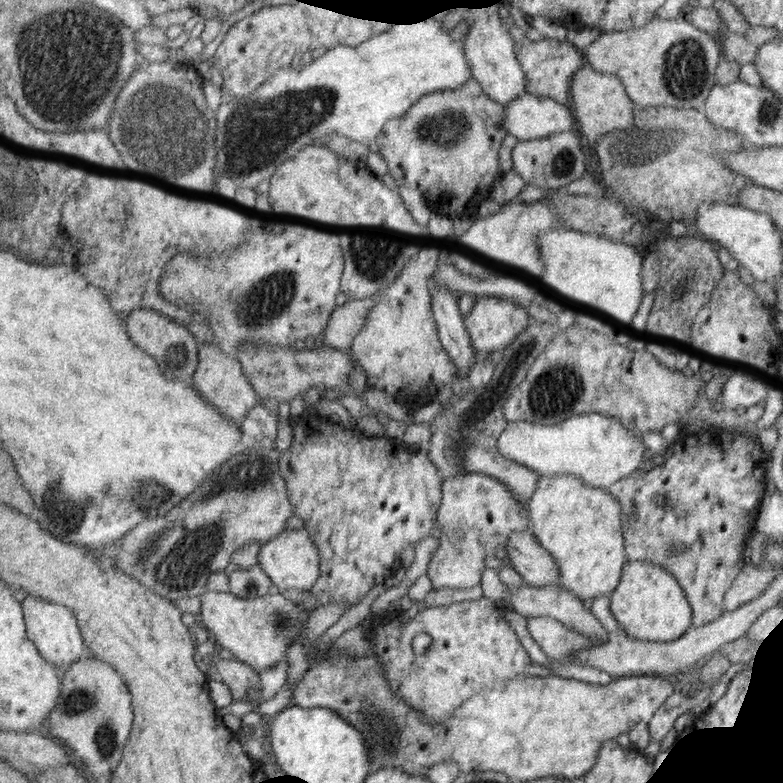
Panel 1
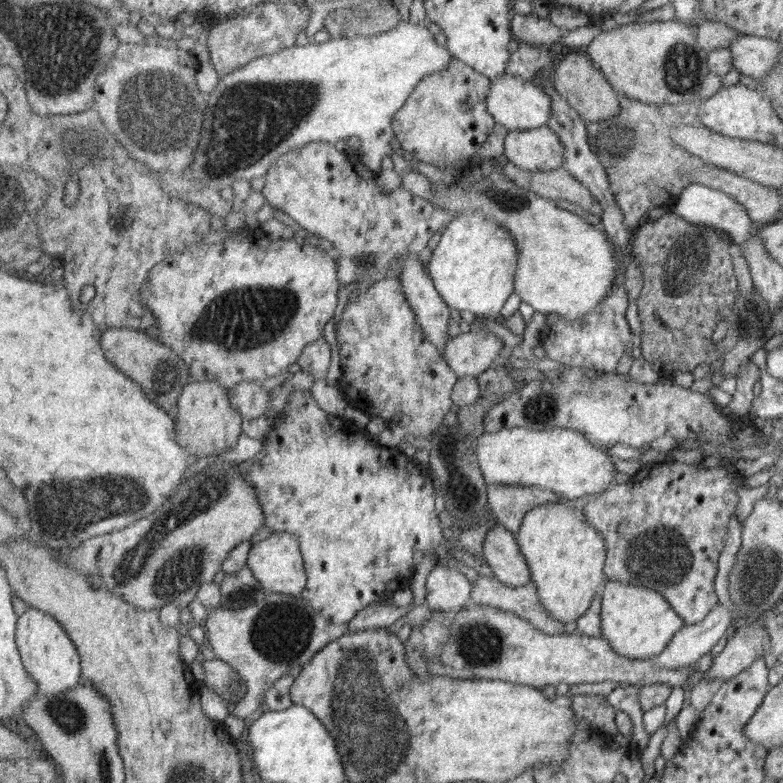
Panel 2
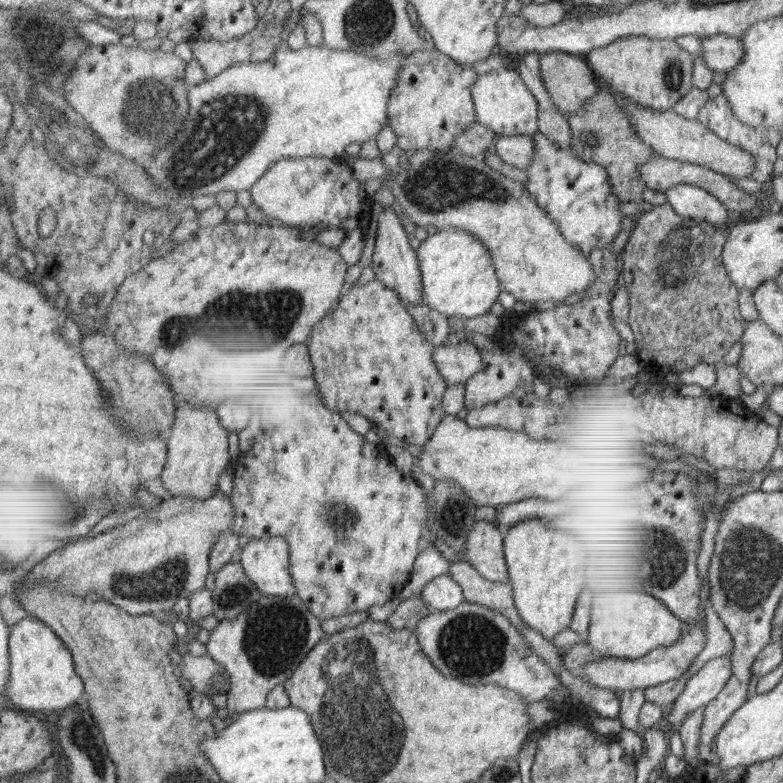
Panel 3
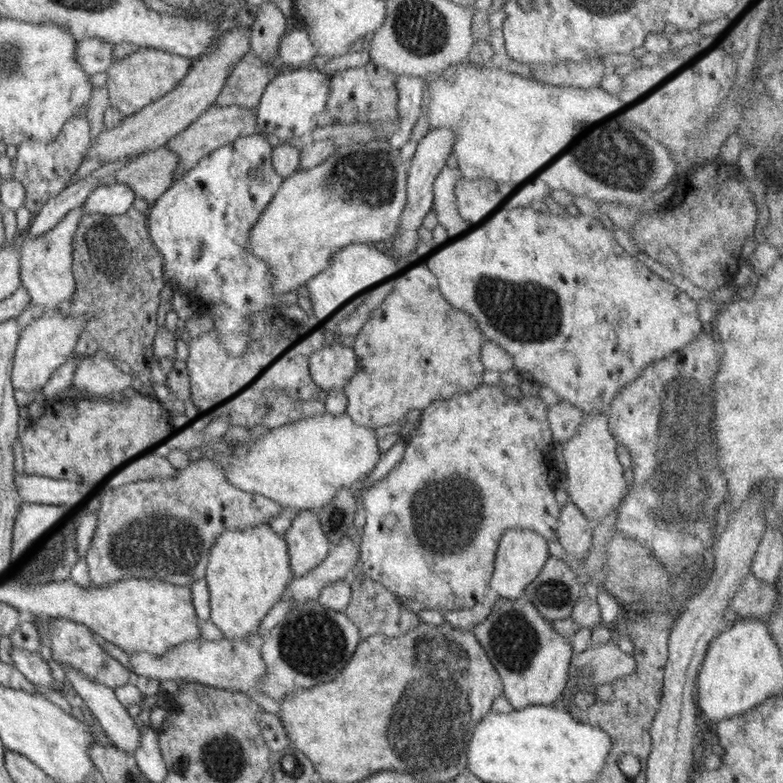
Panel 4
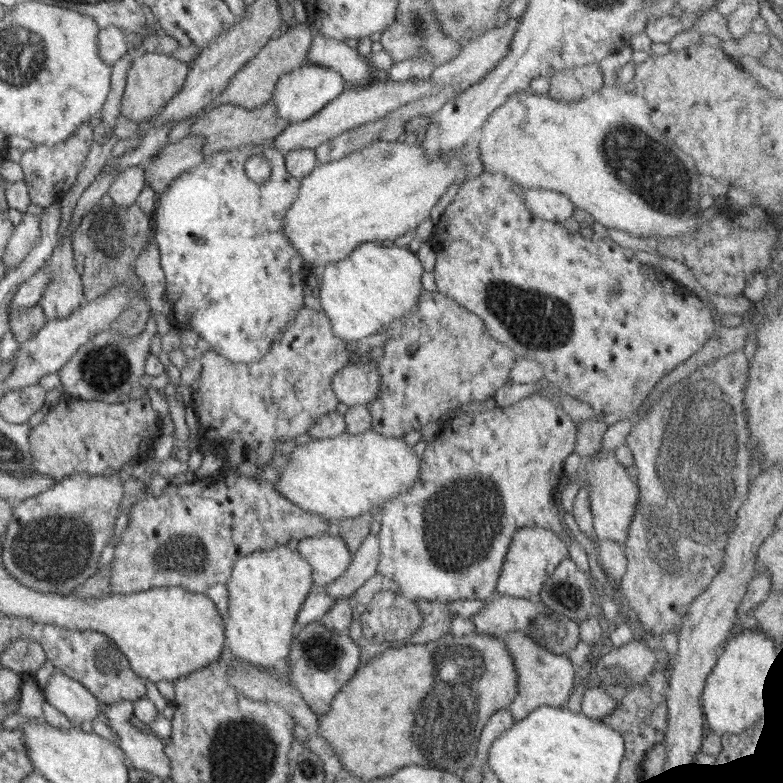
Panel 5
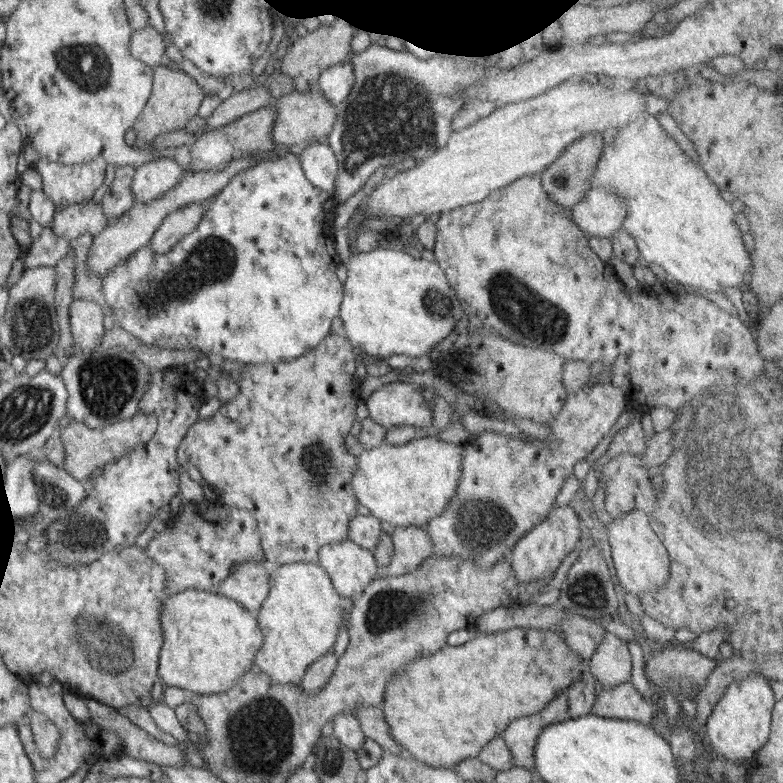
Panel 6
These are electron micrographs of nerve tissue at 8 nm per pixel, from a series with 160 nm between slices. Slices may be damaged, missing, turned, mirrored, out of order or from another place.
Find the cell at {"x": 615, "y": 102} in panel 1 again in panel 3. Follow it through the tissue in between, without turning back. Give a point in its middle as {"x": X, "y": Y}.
{"x": 567, "y": 77}

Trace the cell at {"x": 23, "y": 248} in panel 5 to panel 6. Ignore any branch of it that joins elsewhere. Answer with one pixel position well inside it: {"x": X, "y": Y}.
{"x": 71, "y": 223}

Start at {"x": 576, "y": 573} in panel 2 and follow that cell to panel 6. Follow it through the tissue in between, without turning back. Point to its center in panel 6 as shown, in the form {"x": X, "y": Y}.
{"x": 300, "y": 620}

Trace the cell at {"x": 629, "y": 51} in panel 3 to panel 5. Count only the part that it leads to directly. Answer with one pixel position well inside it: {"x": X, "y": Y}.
{"x": 153, "y": 79}

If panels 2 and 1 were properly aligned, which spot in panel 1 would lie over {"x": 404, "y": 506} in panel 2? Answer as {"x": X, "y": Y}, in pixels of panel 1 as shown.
{"x": 406, "y": 500}

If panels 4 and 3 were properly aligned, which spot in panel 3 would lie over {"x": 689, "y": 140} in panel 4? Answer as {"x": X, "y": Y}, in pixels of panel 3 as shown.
{"x": 85, "y": 150}

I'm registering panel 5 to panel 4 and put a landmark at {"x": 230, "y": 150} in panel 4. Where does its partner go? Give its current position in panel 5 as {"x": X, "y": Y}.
{"x": 227, "y": 146}

